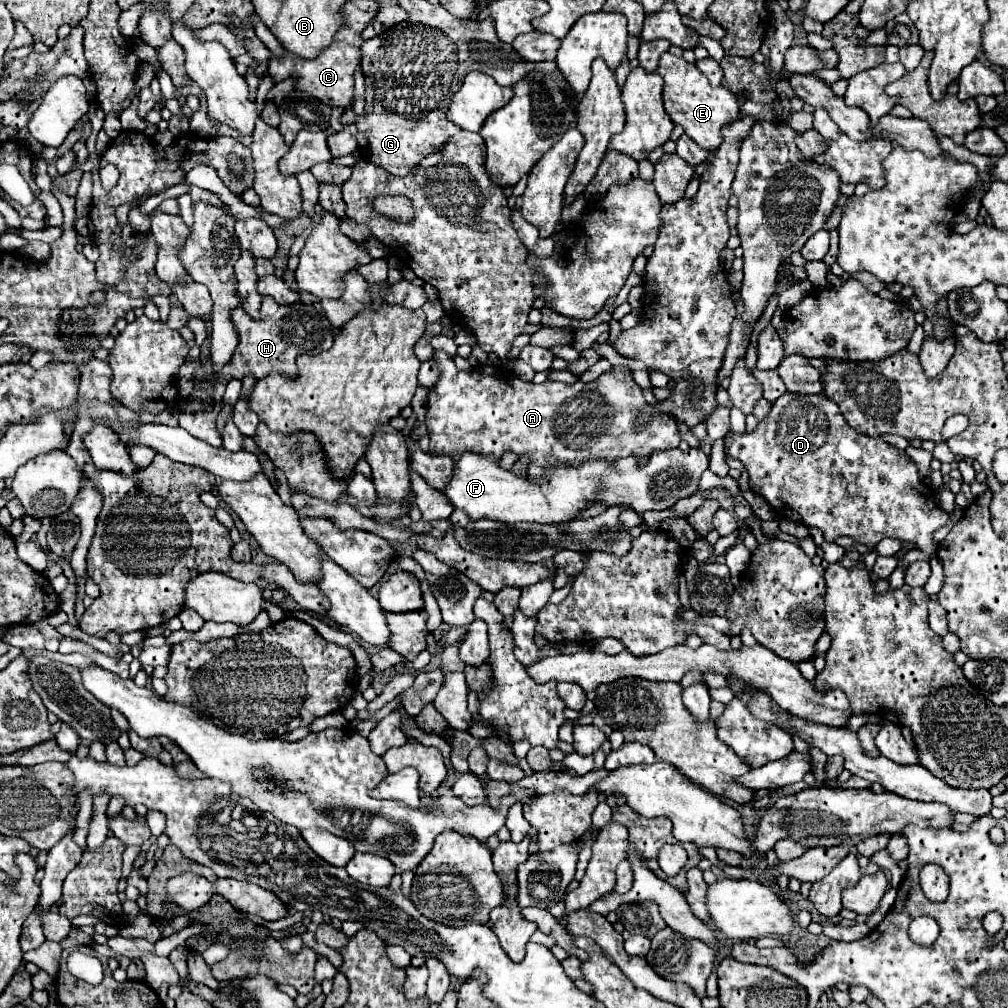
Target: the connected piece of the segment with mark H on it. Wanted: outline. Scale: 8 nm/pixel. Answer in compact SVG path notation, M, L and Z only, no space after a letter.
M263 298L261 316L253 320L243 304L233 308L231 322L237 330L237 350L233 354L231 364L237 366L237 376L255 376L257 380L265 378L269 372L279 370L285 376L297 376L295 358L299 354L319 354L321 350L329 350L333 346L333 326L325 318L323 310L317 306L305 306L303 302L295 302L289 306L275 304L271 298Z

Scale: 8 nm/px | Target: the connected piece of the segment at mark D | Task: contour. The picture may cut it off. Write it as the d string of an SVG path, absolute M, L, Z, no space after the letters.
M785 392L773 402L771 412L757 424L753 432L745 432L731 440L727 454L739 460L749 472L751 492L763 496L773 506L775 518L787 518L805 526L815 526L823 532L827 542L841 536L855 538L859 544L875 548L885 536L909 540L917 544L927 556L935 554L933 532L941 528L949 514L935 502L933 488L925 486L917 476L917 466L905 454L887 444L883 438L869 438L857 434L839 412L839 406L823 394L793 394Z

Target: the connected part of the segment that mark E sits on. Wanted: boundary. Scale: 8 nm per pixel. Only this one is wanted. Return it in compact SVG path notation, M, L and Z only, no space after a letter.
M669 52L661 56L657 72L665 80L663 102L671 120L675 124L681 124L685 128L685 134L691 136L703 150L717 150L721 144L719 128L725 122L731 122L733 118L739 116L739 96L723 86L717 88L711 86L705 74L701 74L701 70L695 64L687 62L681 56L673 56Z

